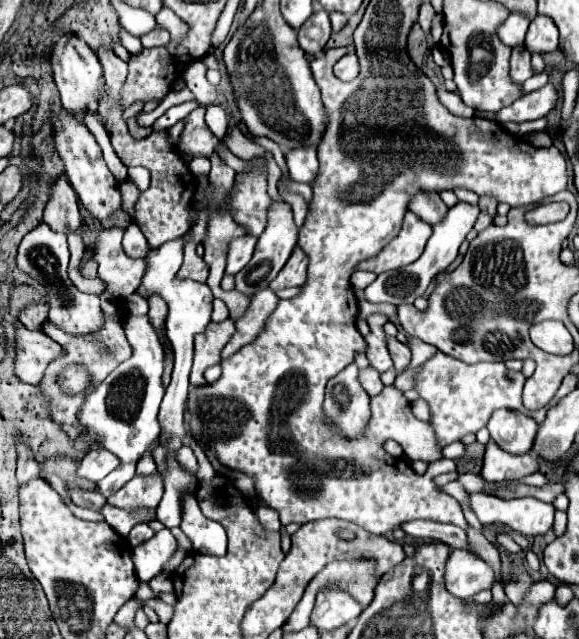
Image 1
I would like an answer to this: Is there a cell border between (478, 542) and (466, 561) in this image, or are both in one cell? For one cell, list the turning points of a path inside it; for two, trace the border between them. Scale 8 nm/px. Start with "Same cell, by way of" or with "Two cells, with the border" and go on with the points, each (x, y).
Two cells, with the border (472, 550), (479, 554), (483, 560), (486, 560), (497, 574), (500, 574), (504, 567)

